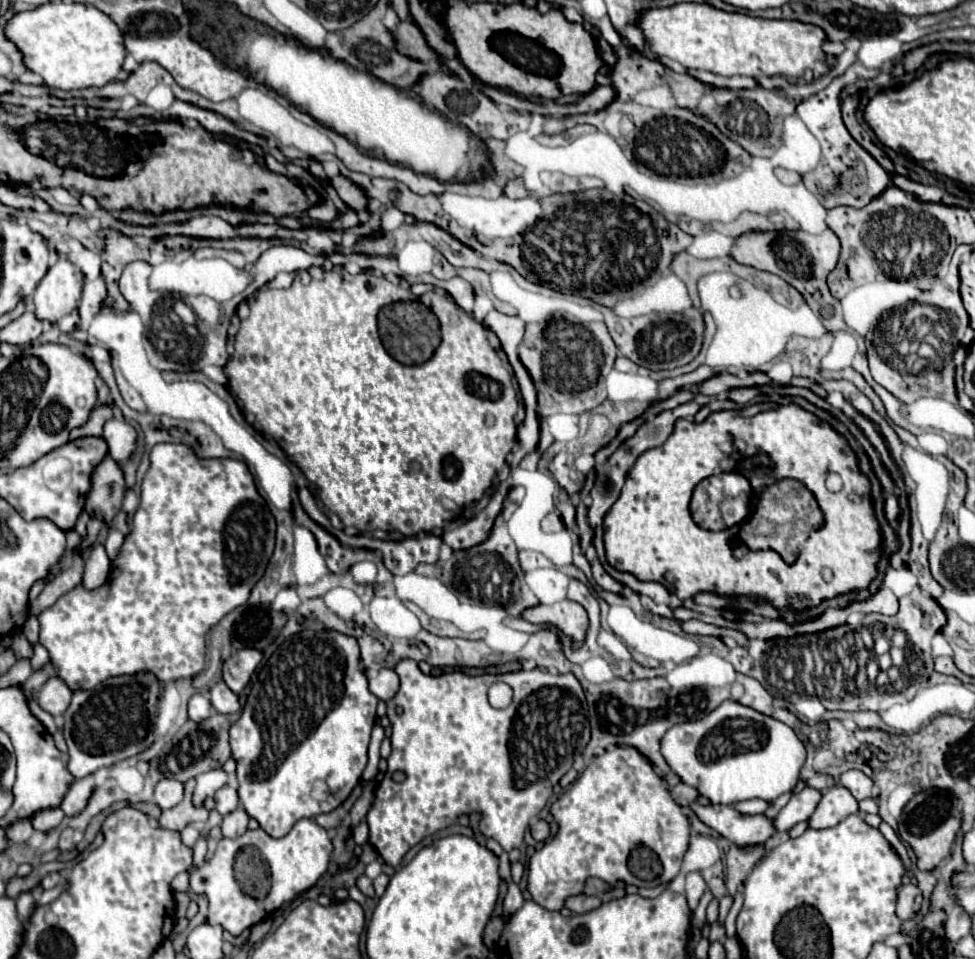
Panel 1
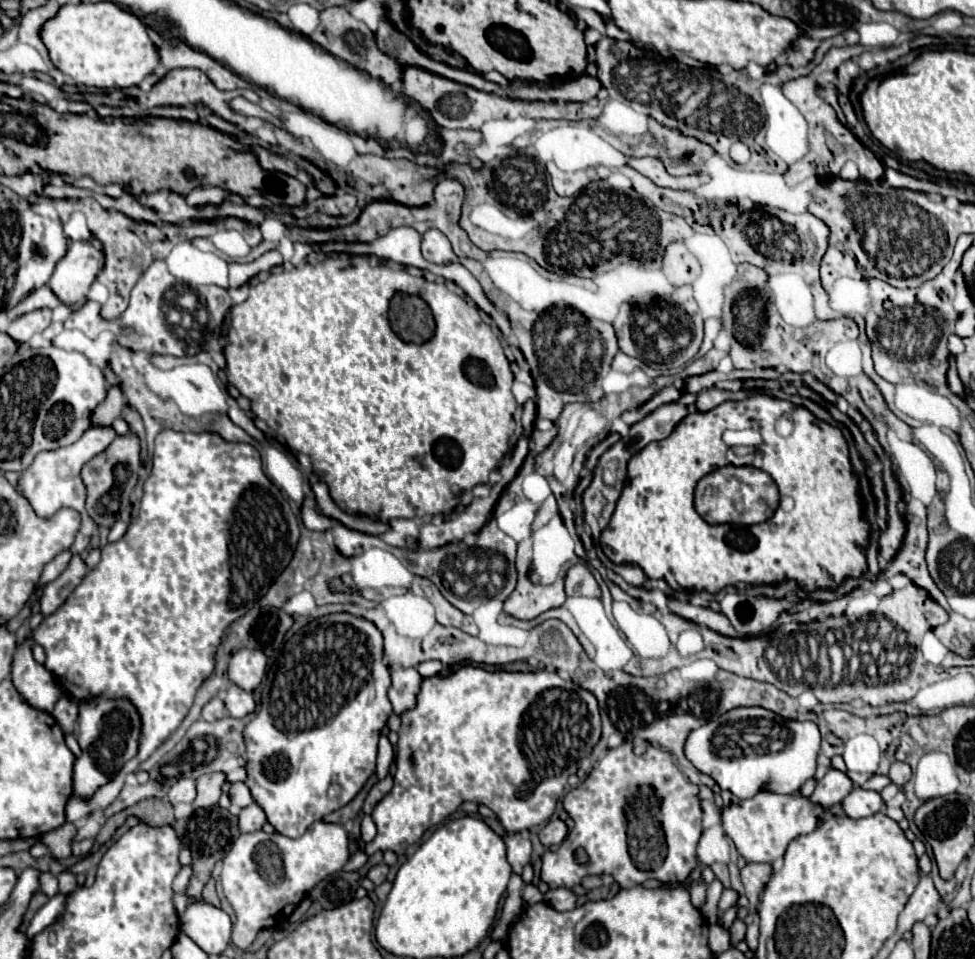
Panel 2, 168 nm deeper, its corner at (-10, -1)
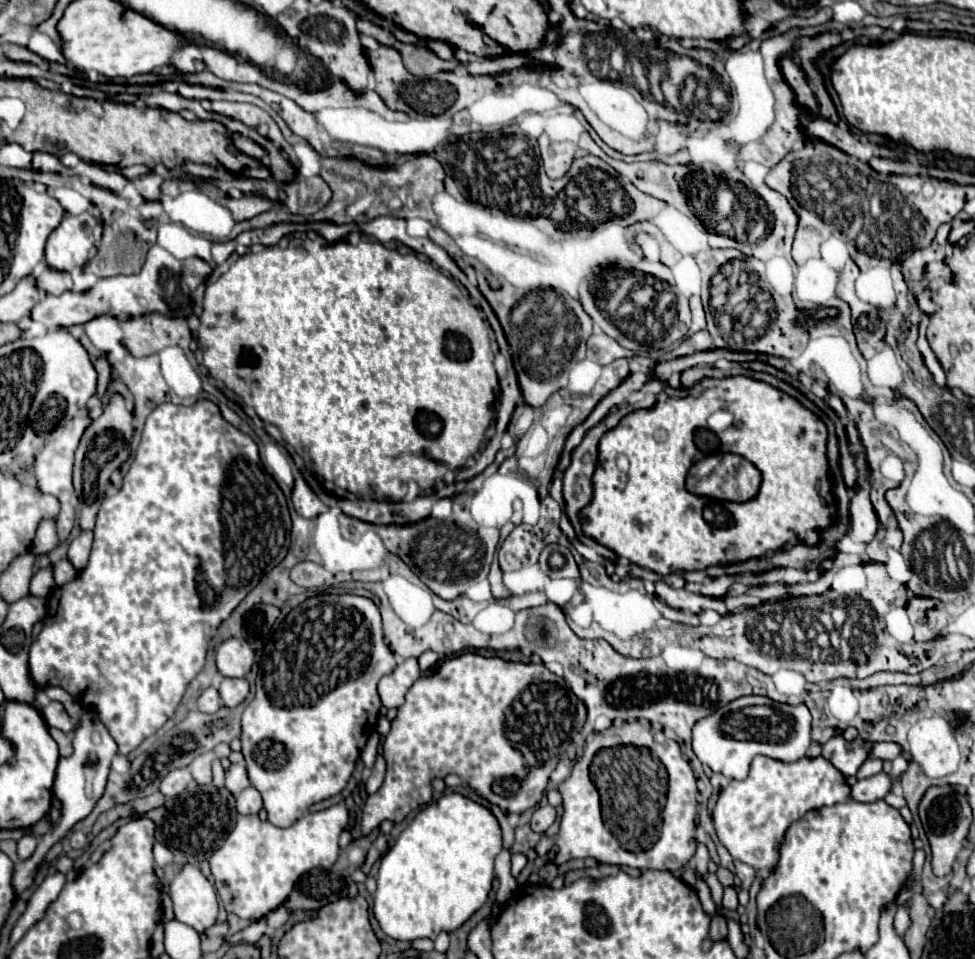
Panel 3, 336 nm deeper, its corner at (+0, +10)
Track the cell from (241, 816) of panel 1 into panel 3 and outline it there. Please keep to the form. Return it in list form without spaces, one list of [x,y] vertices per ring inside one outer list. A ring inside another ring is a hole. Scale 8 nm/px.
[[[249,786],[245,788],[239,796],[237,796],[237,812],[239,814],[257,814],[263,808],[263,800],[261,794]]]

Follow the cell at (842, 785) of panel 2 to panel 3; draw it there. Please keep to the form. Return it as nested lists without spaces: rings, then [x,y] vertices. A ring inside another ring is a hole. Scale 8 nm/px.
[[[835,736],[823,746],[823,756],[833,762],[837,770],[841,770],[845,776],[855,776],[859,766],[869,758],[873,748],[873,742],[861,740],[857,746],[851,748],[851,742],[847,742],[843,736]]]

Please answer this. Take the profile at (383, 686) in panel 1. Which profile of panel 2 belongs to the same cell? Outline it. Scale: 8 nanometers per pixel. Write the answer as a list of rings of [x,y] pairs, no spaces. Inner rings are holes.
[[[393,669],[391,681],[393,683],[389,689],[389,699],[393,703],[393,711],[401,715],[405,709],[411,709],[415,705],[421,675],[417,673],[417,669]]]

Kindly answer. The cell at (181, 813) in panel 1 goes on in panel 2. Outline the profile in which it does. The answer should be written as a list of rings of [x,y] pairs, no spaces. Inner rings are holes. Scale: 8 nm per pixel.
[[[209,773],[197,779],[197,799],[195,799],[195,807],[197,809],[209,809],[213,805],[217,805],[219,797],[221,797],[221,785],[225,783],[225,775],[223,773]]]

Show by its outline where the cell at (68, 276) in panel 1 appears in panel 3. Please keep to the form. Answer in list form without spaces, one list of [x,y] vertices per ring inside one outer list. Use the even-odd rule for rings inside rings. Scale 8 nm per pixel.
[[[89,212],[65,214],[63,222],[57,226],[57,230],[53,230],[53,234],[49,236],[47,246],[45,246],[45,260],[49,262],[49,266],[55,270],[65,270],[65,272],[73,270],[75,266],[85,266],[89,260],[93,242],[95,242],[93,234],[91,234],[91,228],[95,228],[95,224],[97,224],[97,220]]]

